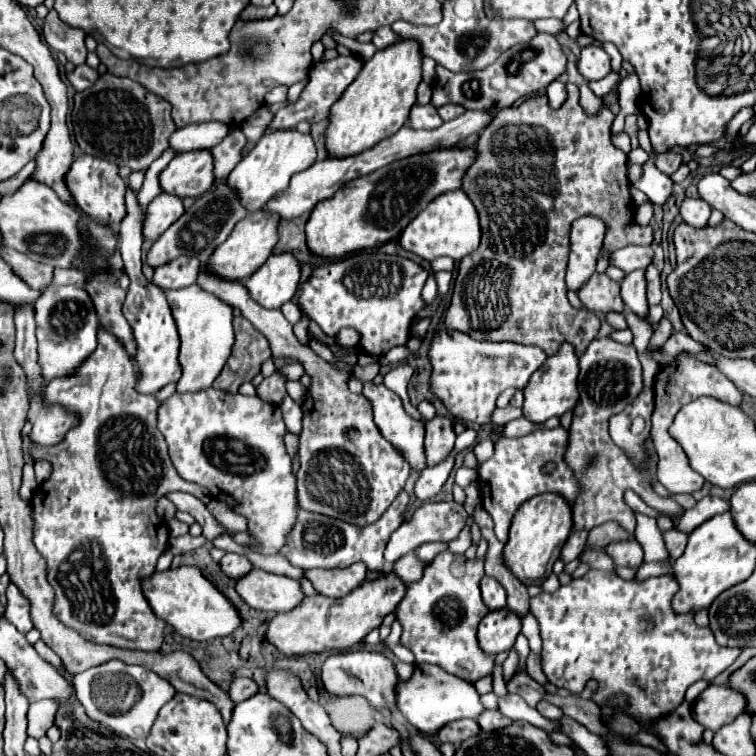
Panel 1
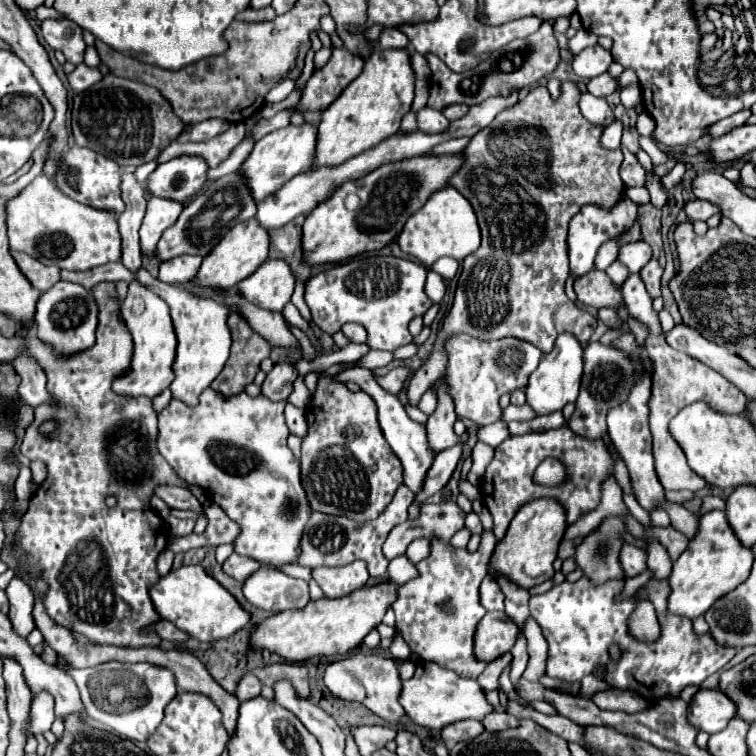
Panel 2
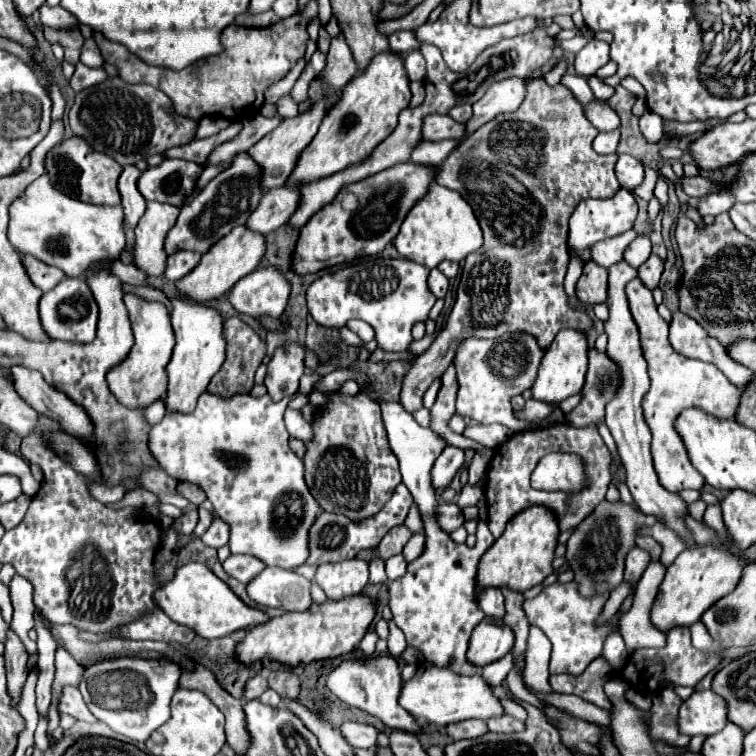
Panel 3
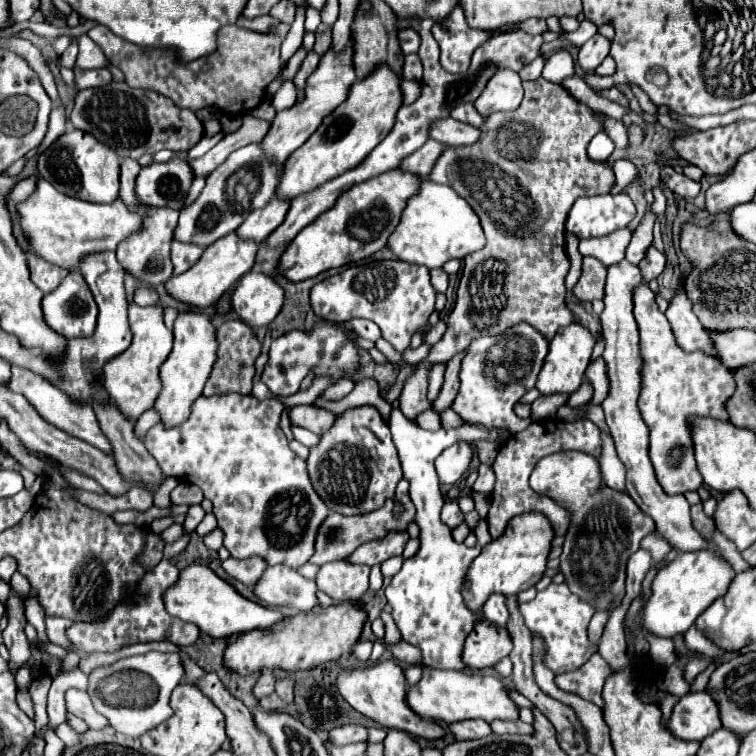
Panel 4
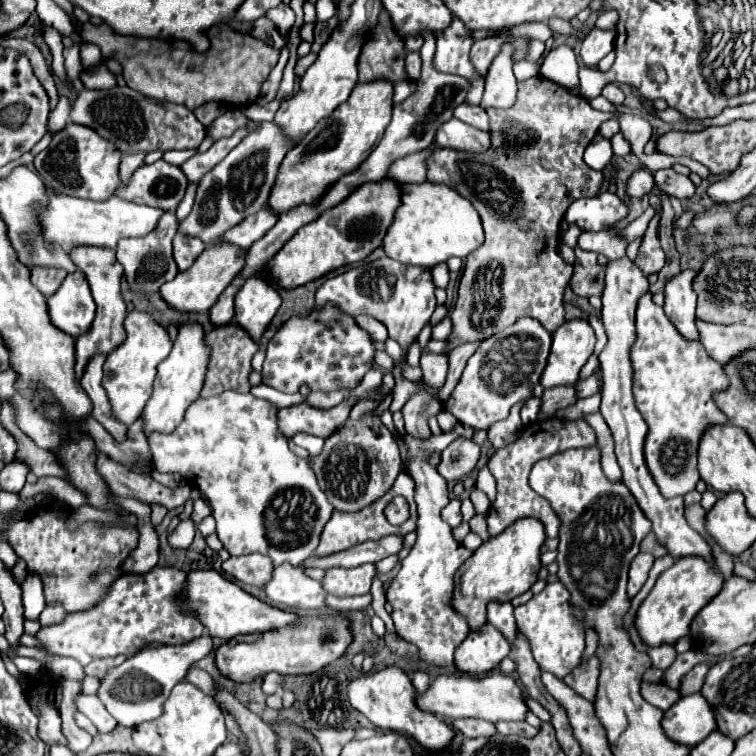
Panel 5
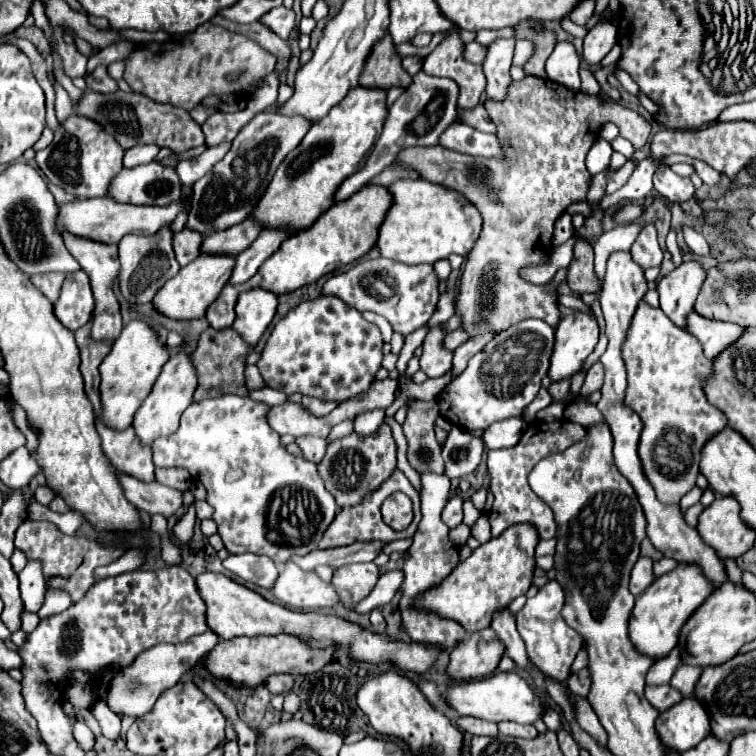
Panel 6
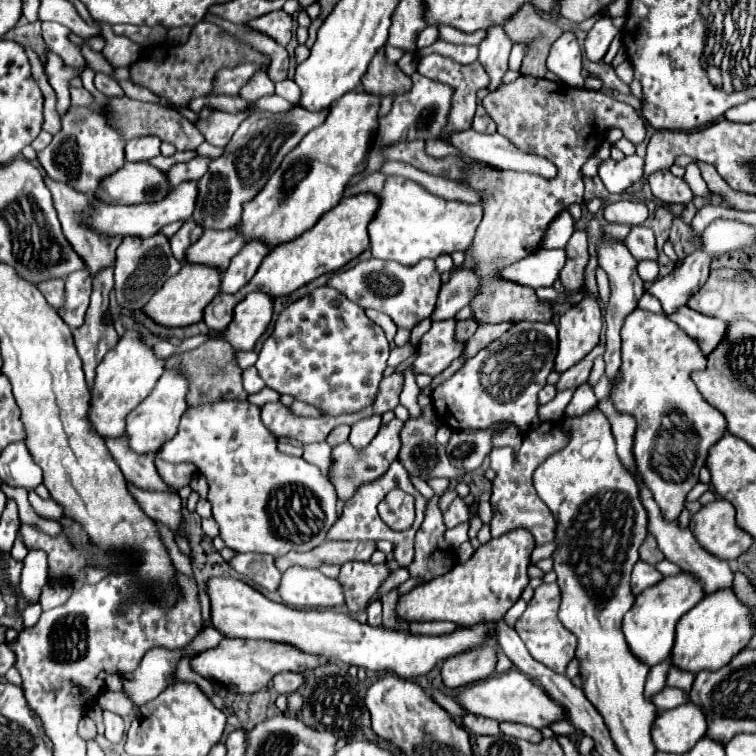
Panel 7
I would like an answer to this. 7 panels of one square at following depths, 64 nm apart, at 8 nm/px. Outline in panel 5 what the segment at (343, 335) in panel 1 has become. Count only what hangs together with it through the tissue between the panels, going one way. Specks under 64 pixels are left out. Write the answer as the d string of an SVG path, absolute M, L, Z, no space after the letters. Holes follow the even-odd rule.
M356 316L356 322L376 340L376 346L380 346L384 350L384 344L388 340L388 328L372 316Z

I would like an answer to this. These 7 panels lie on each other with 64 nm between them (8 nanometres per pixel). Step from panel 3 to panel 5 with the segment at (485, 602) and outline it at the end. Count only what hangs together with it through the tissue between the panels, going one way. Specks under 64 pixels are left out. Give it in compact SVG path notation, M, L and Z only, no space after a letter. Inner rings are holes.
M492 602L492 604L488 606L488 622L490 622L494 628L498 628L498 630L504 634L504 638L510 642L510 646L514 648L518 628L516 628L516 620L514 620L512 610L514 610L514 608L512 608L510 602L508 602L508 604L496 604L496 602Z

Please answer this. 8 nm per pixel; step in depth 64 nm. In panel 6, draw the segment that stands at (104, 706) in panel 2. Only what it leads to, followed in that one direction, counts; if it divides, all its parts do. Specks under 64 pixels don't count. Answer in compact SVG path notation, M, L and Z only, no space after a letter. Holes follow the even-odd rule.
M206 630L204 634L192 636L184 644L156 644L154 648L148 648L142 652L132 666L120 670L116 678L112 680L108 688L108 706L118 716L144 716L144 712L152 710L152 704L158 700L158 696L172 688L192 666L200 662L204 654L208 654L218 644L218 634L212 630Z

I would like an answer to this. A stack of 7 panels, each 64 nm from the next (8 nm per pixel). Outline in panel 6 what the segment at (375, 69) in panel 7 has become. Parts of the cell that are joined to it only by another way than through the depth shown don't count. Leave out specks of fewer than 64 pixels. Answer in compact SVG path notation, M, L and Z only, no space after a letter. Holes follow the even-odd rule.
M386 36L384 40L380 40L380 44L376 44L376 48L372 48L372 56L368 56L368 64L360 76L360 86L390 90L392 86L406 88L410 84L412 78L400 66L394 44L390 36Z

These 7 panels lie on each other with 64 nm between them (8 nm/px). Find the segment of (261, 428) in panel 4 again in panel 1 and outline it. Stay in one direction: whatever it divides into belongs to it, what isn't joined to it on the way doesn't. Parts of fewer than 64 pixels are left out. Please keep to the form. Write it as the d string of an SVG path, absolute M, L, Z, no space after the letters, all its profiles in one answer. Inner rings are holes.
M214 388L188 396L172 394L158 408L158 430L168 444L168 454L178 474L184 480L206 486L216 500L222 500L232 512L248 520L252 544L246 544L246 548L264 556L280 554L280 550L288 544L290 532L294 530L298 518L296 476L292 472L292 458L284 446L284 434L288 430L280 406L264 402L258 396L228 394Z

